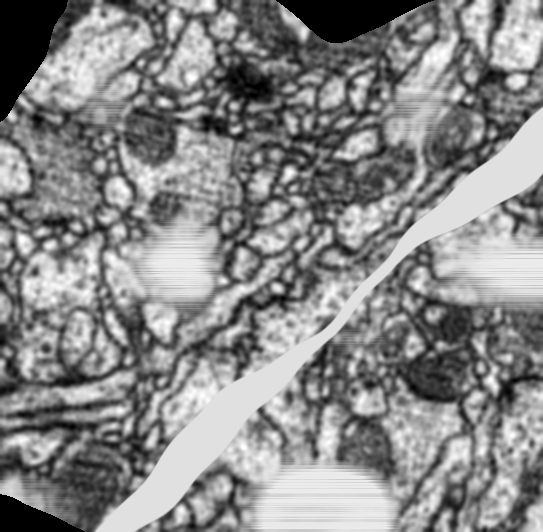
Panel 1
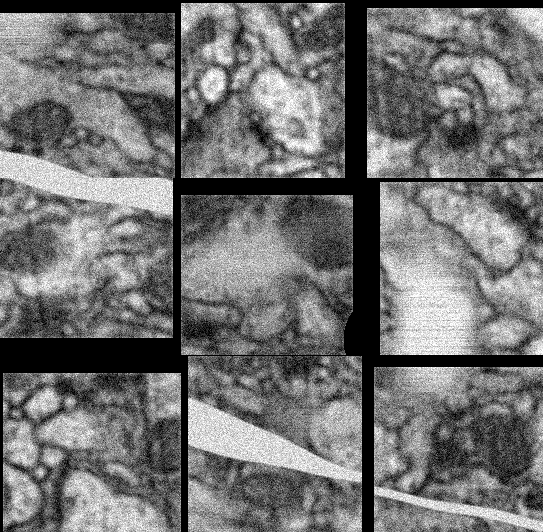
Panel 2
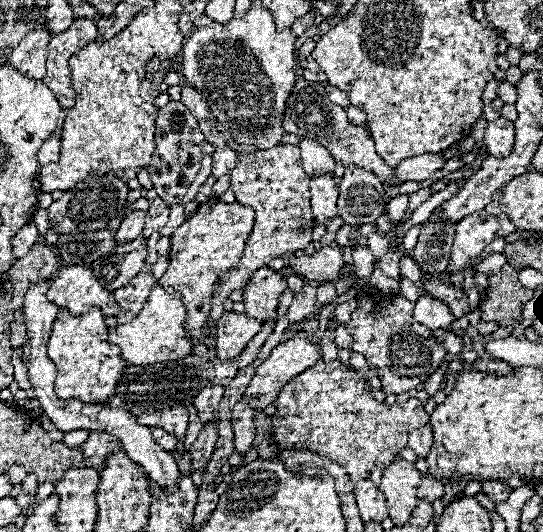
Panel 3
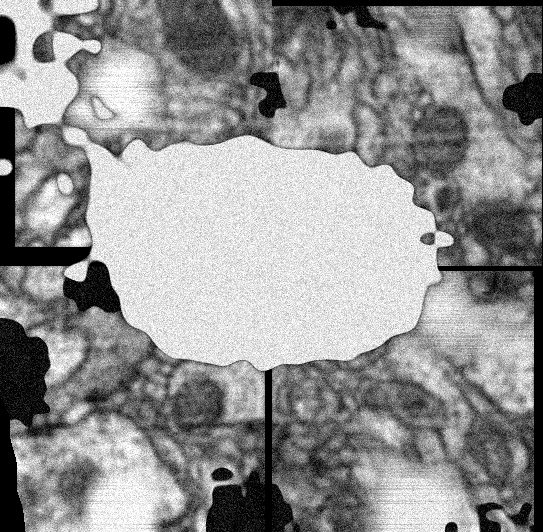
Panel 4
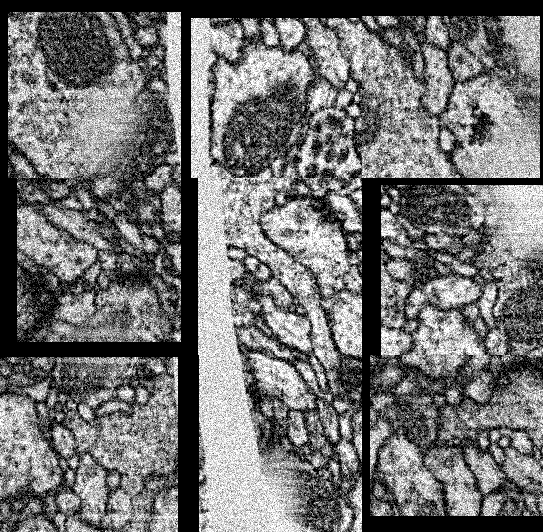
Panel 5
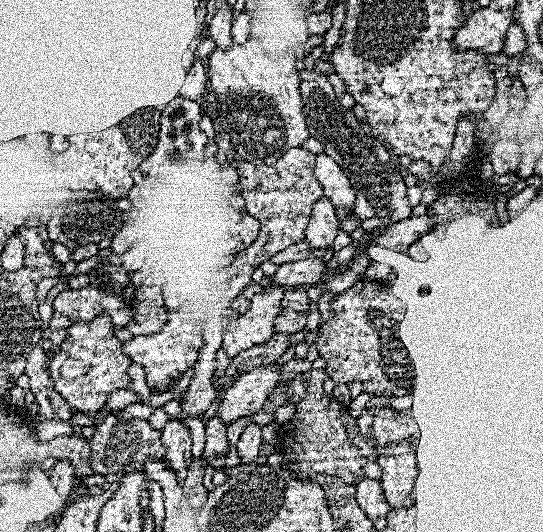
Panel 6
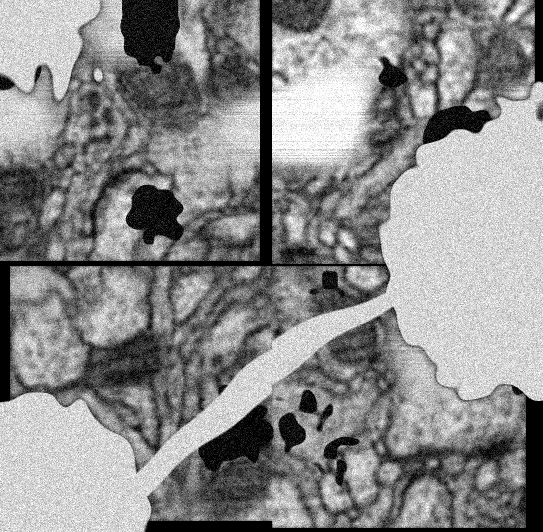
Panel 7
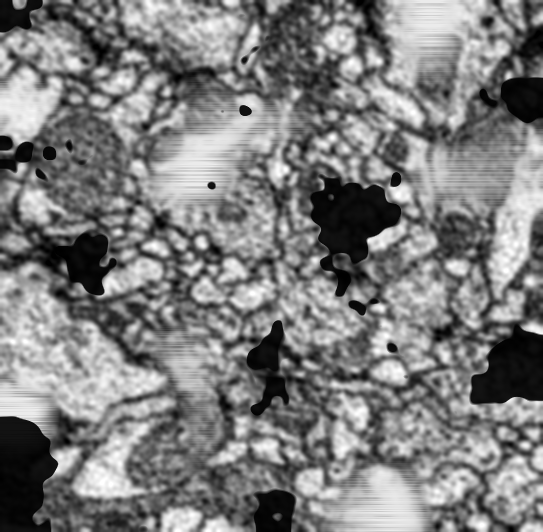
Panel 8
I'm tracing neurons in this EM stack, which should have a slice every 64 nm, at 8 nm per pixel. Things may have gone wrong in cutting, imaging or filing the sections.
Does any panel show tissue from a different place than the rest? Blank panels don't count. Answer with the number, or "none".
8

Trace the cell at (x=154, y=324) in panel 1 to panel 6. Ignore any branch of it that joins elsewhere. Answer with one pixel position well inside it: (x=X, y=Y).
(x=337, y=187)

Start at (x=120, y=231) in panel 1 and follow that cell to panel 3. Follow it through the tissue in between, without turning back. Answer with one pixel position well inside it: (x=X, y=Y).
(x=389, y=264)

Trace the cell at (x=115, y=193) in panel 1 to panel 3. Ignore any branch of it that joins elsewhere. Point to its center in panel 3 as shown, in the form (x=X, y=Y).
(x=435, y=315)

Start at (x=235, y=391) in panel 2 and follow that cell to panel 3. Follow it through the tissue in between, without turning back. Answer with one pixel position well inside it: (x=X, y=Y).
(x=41, y=528)

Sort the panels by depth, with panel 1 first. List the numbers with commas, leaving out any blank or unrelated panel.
1, 4, 2, 6, 5, 7, 3

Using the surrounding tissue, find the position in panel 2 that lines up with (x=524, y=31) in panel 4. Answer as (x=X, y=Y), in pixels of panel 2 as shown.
(x=130, y=35)

